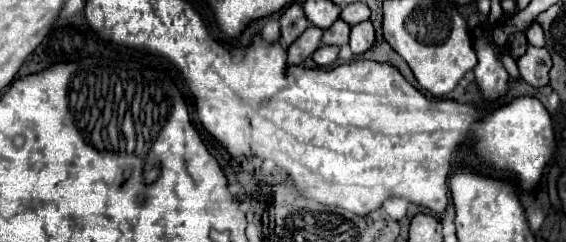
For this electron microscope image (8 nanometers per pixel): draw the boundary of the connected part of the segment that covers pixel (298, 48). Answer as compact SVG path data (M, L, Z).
M310 26L290 48L288 48L288 66L300 66L308 56L312 56L320 48L322 30Z

